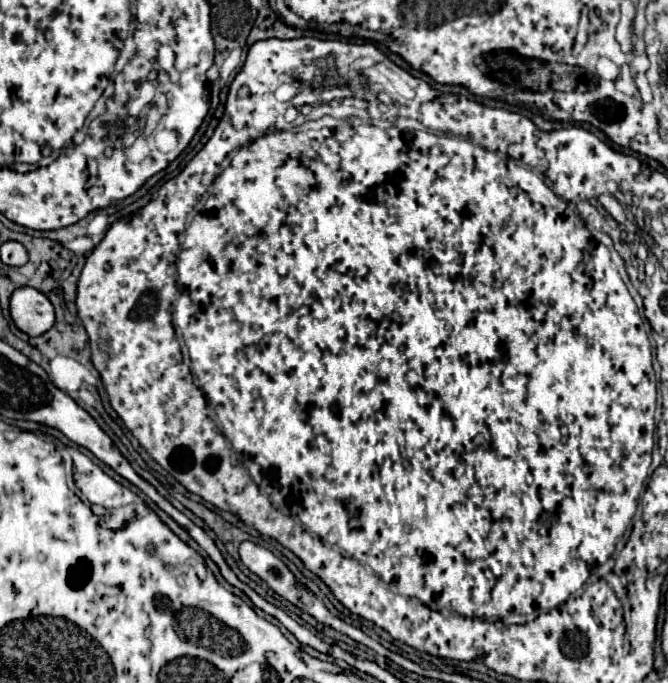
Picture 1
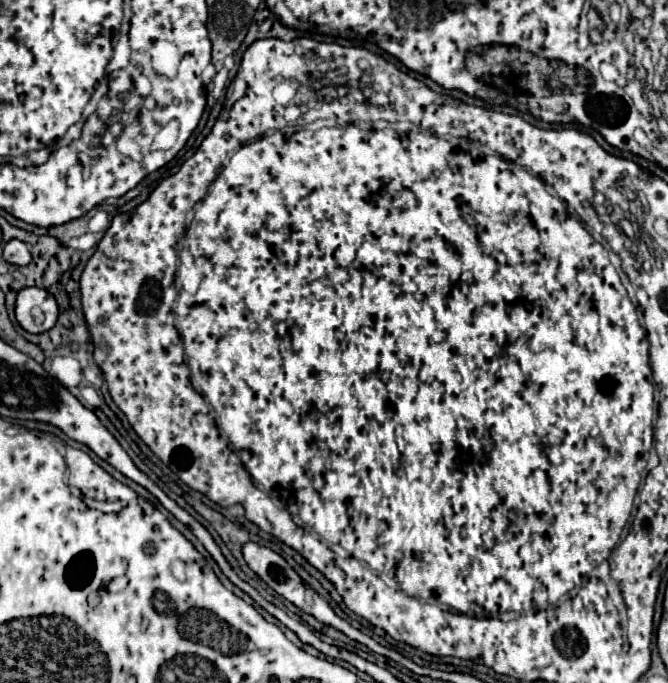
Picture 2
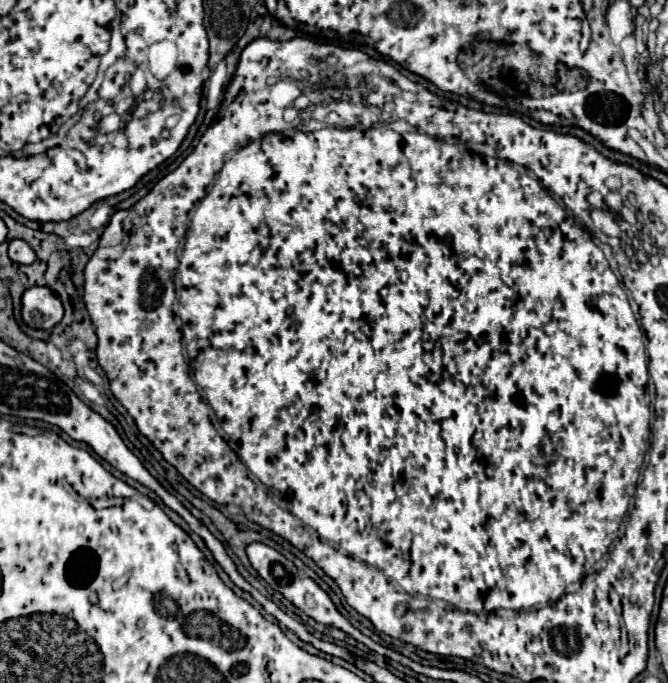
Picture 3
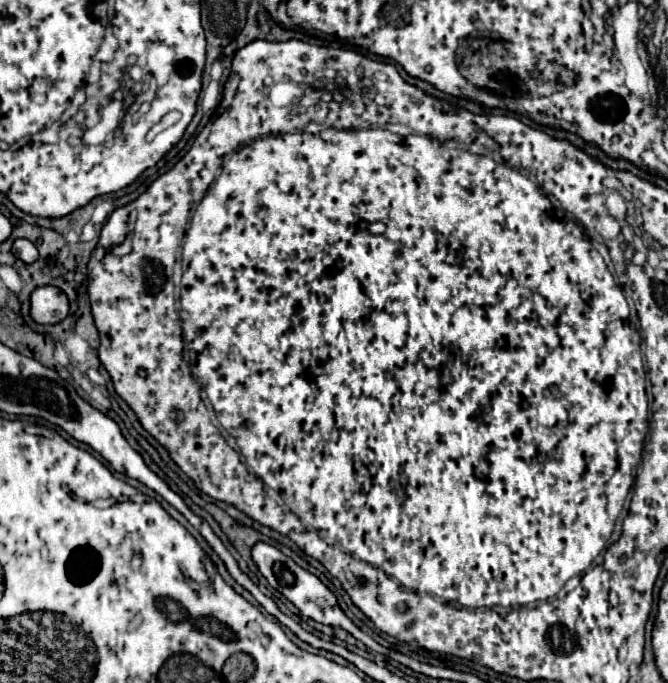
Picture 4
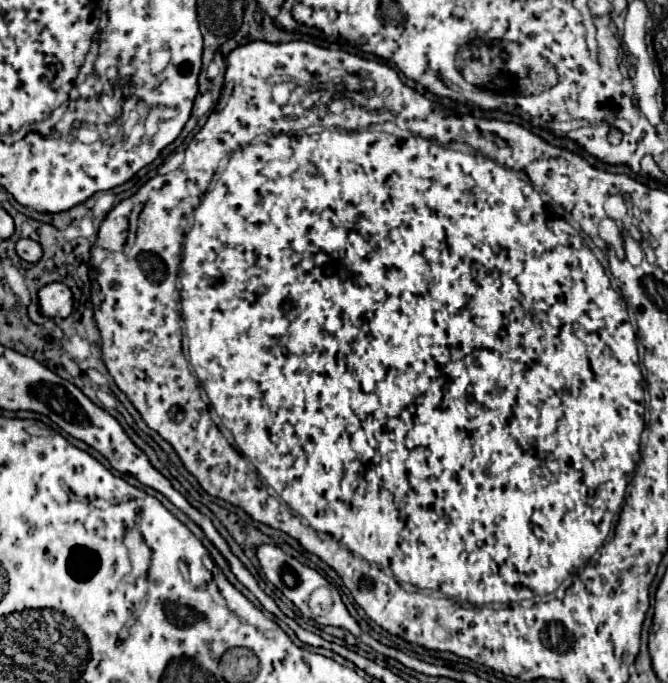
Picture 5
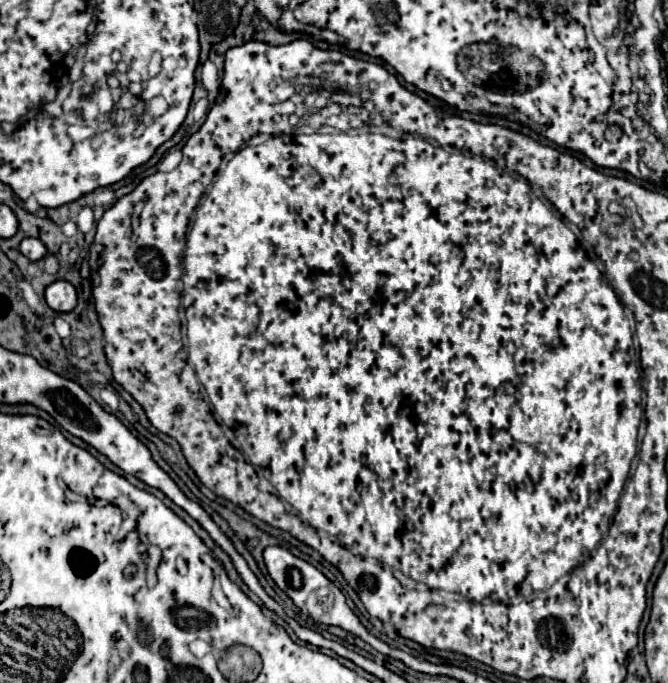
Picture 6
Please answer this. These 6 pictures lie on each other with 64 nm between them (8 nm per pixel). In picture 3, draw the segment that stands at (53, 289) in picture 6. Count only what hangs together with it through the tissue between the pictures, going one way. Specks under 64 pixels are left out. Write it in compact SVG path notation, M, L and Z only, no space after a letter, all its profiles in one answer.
M46 286L28 288L22 294L22 320L28 328L34 330L48 330L54 328L64 314L60 298Z

